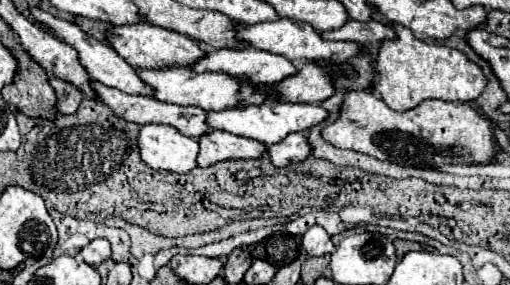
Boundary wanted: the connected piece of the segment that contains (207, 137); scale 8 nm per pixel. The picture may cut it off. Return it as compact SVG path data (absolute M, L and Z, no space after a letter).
M210 130L204 134L204 138L198 138L200 142L200 154L198 164L200 166L212 166L216 162L224 160L240 160L240 158L264 158L268 154L268 146L262 142L256 142L252 138L240 138L236 134L228 134L222 130Z

